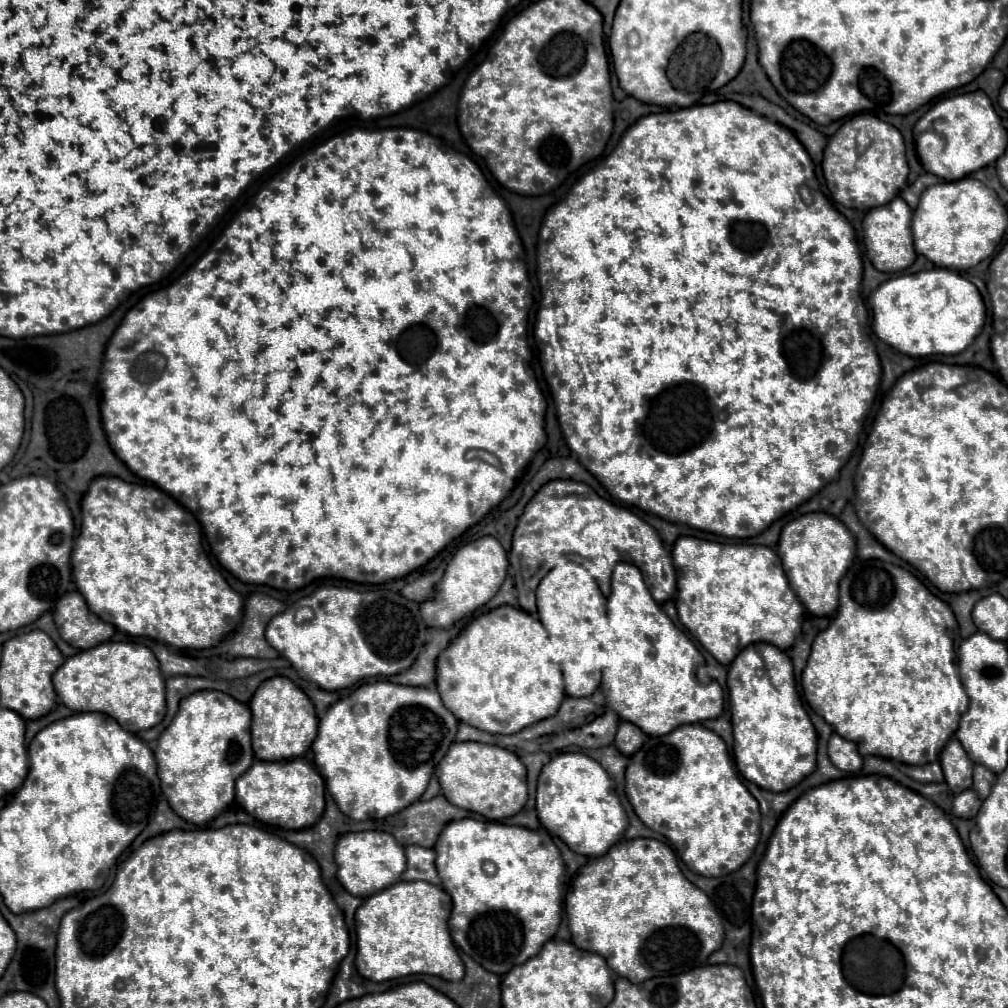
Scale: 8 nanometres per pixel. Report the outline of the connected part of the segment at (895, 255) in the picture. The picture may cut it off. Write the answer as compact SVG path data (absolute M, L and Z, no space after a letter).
M895 197L885 207L873 209L863 219L863 231L865 231L867 257L871 259L875 269L885 271L885 273L897 273L913 265L917 255L913 249L913 235L911 235L911 209L901 197Z

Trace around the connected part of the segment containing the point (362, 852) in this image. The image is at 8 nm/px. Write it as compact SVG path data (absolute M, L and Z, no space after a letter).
M361 831L341 835L335 847L335 861L339 865L337 877L341 885L357 897L369 897L377 891L387 889L389 885L397 883L401 879L401 873L405 871L405 851L395 841L395 837L385 831Z

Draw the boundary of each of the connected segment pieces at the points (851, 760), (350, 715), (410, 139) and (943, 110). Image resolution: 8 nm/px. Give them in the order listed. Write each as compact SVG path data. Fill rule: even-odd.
M837 733L831 737L829 743L829 759L835 767L847 773L857 773L863 767L863 757L857 751L857 743L851 743Z
M375 681L363 683L349 697L339 699L327 709L319 721L319 733L311 749L315 753L315 765L327 783L327 791L347 817L355 821L383 819L409 807L425 793L435 765L455 741L457 725L459 721L443 705L437 689Z
M398 127L398 128L389 128L389 129L381 129L381 131L361 131L361 129L359 129L359 131L353 131L353 133L349 133L349 135L339 135L339 137L333 137L333 139L329 139L329 141L325 141L325 143L323 143L323 145L319 145L319 147L317 147L317 149L313 149L313 151L311 151L311 153L307 153L307 155L303 155L303 157L301 157L301 159L297 159L297 161L295 161L295 163L291 163L291 165L289 165L289 167L285 167L285 169L283 169L283 171L279 171L279 173L277 173L277 175L275 175L275 177L273 177L273 179L269 179L269 183L267 183L267 185L265 185L265 187L263 187L263 189L261 189L261 191L259 191L259 193L257 193L257 195L255 195L255 199L253 199L253 201L251 201L251 207L245 207L245 209L241 209L241 211L237 211L237 213L235 213L235 215L233 215L233 221L231 221L231 223L229 223L229 225L227 225L227 227L225 227L225 229L223 229L223 233L221 233L221 235L219 235L219 237L217 237L217 239L215 239L215 241L213 241L213 245L211 245L211 249L209 249L209 253L205 253L205 255L203 255L203 257L201 257L201 259L199 259L199 261L197 261L197 263L195 263L195 265L191 265L191 267L187 267L187 269L185 269L185 273L183 273L183 275L181 275L181 277L179 277L179 279L177 279L177 281L175 281L175 283L173 283L173 285L171 285L171 287L167 287L167 289L159 289L159 291L155 291L155 293L151 293L151 295L147 295L147 297L145 297L145 299L143 299L143 301L139 301L139 303L137 303L137 305L135 305L135 307L133 307L133 309L131 309L131 311L129 311L129 313L127 313L127 315L125 315L125 319L123 319L123 321L121 321L121 325L119 325L119 327L117 327L117 331L115 331L115 333L113 333L113 337L111 337L111 341L109 341L109 345L107 345L107 351L105 351L105 361L103 361L103 367L101 367L101 375L99 375L99 385L101 385L101 391L103 391L103 405L101 405L101 419L103 419L103 429L105 429L105 435L107 435L107 441L109 441L109 445L111 445L111 449L113 449L113 451L115 451L115 455L117 455L117 457L119 457L119 459L121 459L121 461L123 461L123 463L125 463L125 465L127 465L127 467L129 467L129 469L131 469L131 471L133 471L133 473L135 473L135 475L137 475L137 477L141 477L141 479L147 479L147 481L151 481L151 483L155 483L155 485L157 485L157 487L159 487L159 489L161 489L161 491L165 491L165 493L169 493L169 495L171 495L171 497L175 497L175 499L177 499L177 501L179 501L179 503L181 503L181 505L183 505L183 507L187 507L187 509L189 509L189 511L191 511L191 513L193 513L193 515L195 515L195 517L197 517L197 519L199 519L199 523L201 523L201 525L203 525L203 527L205 527L205 529L203 529L203 533L205 533L205 537L207 537L207 541L209 541L209 545L211 545L211 551L213 551L213 555L215 555L215 557L217 557L217 561L219 561L219 563L221 563L221 565L223 565L223 567L225 567L225 569L227 569L227 571L229 571L229 573L231 573L231 575L235 575L235 577L237 577L237 579L241 579L241 581L245 581L245 583L257 583L257 585L269 585L269 587L275 587L275 589L285 589L285 591L295 591L295 589L301 589L301 587L305 587L305 585L309 585L309 583L313 583L313 581L315 581L315 579L321 579L321 577L339 577L339 579L347 579L347 581L355 581L355 583L373 583L373 585L377 585L377 583L387 583L387 581L391 581L391 579L401 579L401 577L405 577L405 575L409 575L409 573L411 573L411 571L415 571L415 569L419 569L419 567L423 567L423 565L425 565L425 563L427 563L427 561L429 561L429 559L433 559L433 557L435 557L435 555L437 555L437 553L439 553L439 551L441 551L441 549L443 549L443 547L447 547L447 545L449 545L449 543L451 543L451 541L453 541L453 539L455 539L455 537L459 537L459 535L461 535L461 533L465 533L465 531L467 531L467 529L469 529L469 527L471 527L471 525L475 525L475 523L479 523L479 521L481 521L481 519L483 519L483 517L485 517L485 515L487 515L487 513L489 513L489 511L491 511L491 509L493 509L493 507L497 507L497 505L499 505L499 503L501 503L501 501L503 501L503 499L505 499L505 497L507 497L507 495L509 495L509 493L511 493L511 489L513 489L513 487L515 487L515 483L517 483L517 479L519 479L519 477L522 477L522 475L523 475L523 473L524 473L524 471L525 471L525 470L526 470L526 468L527 468L527 467L528 467L528 465L529 465L529 463L530 463L530 462L531 462L531 460L532 460L532 459L533 459L533 456L534 456L534 455L535 455L535 453L537 453L537 451L539 451L539 447L541 447L541 445L543 445L543 443L545 443L545 441L547 441L547 437L545 437L545 431L543 431L543 417L545 417L545 407L547 407L547 403L545 403L545 399L543 399L543 395L541 395L541 389L539 389L539 385L537 385L537 381L535 381L535 375L533 375L533 369L531 369L531 365L529 365L529 359L527 359L527 357L531 357L531 353L529 353L529 345L527 345L527 341L525 341L525 339L527 339L527 313L529 313L529 307L531 307L531 305L533 305L533 295L531 295L531 293L529 293L529 287L527 287L527 269L525 269L525 261L523 261L523 281L521 281L521 259L523 259L523 245L521 245L521 239L519 239L519 235L517 235L517 231L515 231L515 227L513 227L513 219L511 219L511 213L509 213L509 209L507 209L507 205L505 205L505 201L503 201L503 199L501 199L501 197L499 197L499 195L497 195L497 193L495 193L495 191L493 191L493 187L491 187L491 185L489 185L489 183L487 183L487 179L485 179L485 177L483 177L483 173L481 173L481 169L479 169L479 165L477 165L477 163L475 163L475 161L471 161L471 159L469 159L469 157L467 157L467 155L463 155L463 153L457 153L457 151L453 151L453 149L445 149L445 147L443 147L443 145L441 145L441 141L439 141L439 139L437 139L437 137L433 137L433 135L430 135L430 134L429 134L429 133L425 133L425 132L422 132L422 131L419 131L419 130L415 130L415 129L411 129L411 128L405 128L405 127ZM478 450L482 450L482 451L486 451L486 453L489 453L489 454L491 454L491 455L493 455L493 456L495 456L495 457L496 457L496 458L498 458L498 460L499 460L499 461L498 461L498 463L500 463L500 461L501 461L501 463L500 463L500 466L496 466L496 465L495 465L495 461L494 461L494 462L492 462L492 461L490 461L490 462L488 462L488 461L484 461L484 460L482 460L482 459L480 459L480 458L478 458L478 457L477 457L477 456L478 456L478 455L477 455L477 453L478 453Z
M983 91L941 99L915 123L913 135L923 169L945 181L963 179L995 163L1007 147L1007 131Z

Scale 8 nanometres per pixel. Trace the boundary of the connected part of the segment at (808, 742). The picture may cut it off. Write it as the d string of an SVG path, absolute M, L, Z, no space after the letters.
M769 643L745 647L727 675L737 771L767 791L787 791L815 771L817 731L795 689L791 659Z

